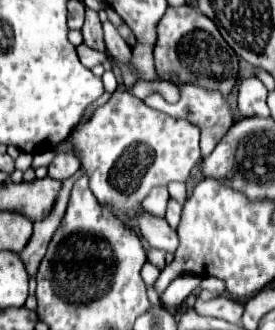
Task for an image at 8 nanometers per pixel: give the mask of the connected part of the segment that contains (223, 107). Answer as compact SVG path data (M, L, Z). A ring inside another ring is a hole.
M179 86L179 90L181 90L181 100L177 104L167 104L159 94L153 94L145 104L153 106L153 108L159 108L161 112L165 112L173 118L183 118L183 120L189 120L191 124L199 126L199 130L201 130L201 154L209 156L213 152L213 148L217 146L217 142L233 126L231 106L229 106L227 98L223 98L215 90L201 90L197 86Z

